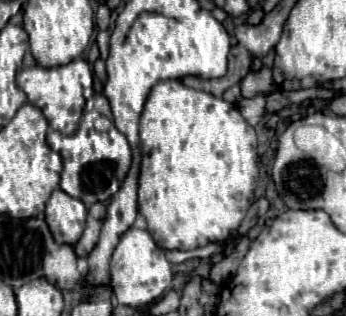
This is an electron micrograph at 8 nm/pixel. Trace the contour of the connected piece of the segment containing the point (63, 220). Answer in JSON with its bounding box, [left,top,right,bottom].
[46,190,86,244]

